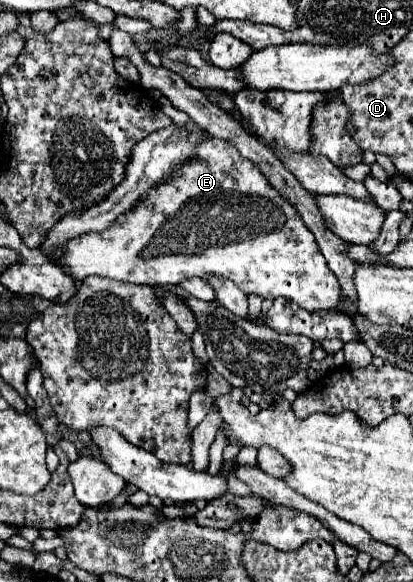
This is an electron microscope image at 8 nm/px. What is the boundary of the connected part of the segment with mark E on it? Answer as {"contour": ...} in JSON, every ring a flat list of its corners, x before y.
{"contour":[[214,137,198,147,198,161,178,167,170,181,152,189,144,201,120,217,116,225,102,233,94,231,68,241,60,257,66,271,78,281,88,275,102,275,128,283,178,285,182,279,212,273,232,279,244,293,256,293,264,299,286,297,306,311,336,307,340,297,340,283,328,269,314,235,308,231,300,215,270,187,254,163,244,159,234,145]]}

